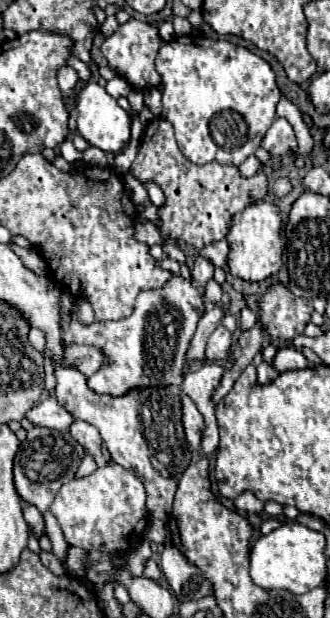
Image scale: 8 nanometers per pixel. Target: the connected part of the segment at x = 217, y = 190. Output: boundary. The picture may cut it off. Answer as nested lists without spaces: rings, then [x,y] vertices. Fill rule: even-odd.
[[[163,117],[153,119],[145,127],[141,151],[135,157],[131,169],[139,181],[153,179],[159,183],[167,197],[167,205],[159,209],[159,217],[163,221],[161,235],[185,241],[195,249],[203,249],[213,241],[225,239],[231,217],[241,213],[249,203],[263,199],[267,193],[267,177],[263,171],[257,171],[257,175],[251,179],[243,179],[237,167],[225,167],[217,161],[207,165],[195,165],[187,161],[173,137],[173,125]]]

